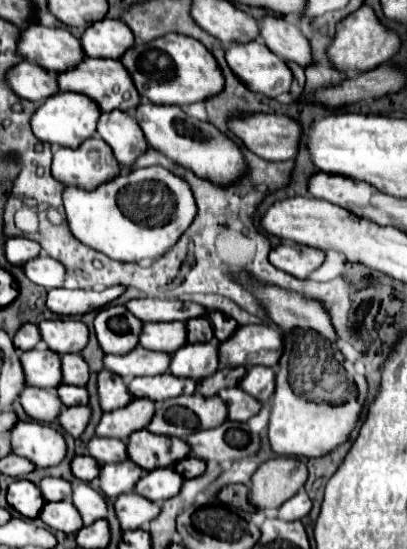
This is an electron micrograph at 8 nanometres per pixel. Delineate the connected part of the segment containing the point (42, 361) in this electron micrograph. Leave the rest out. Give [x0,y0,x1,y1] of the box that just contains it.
[21,346,61,388]

